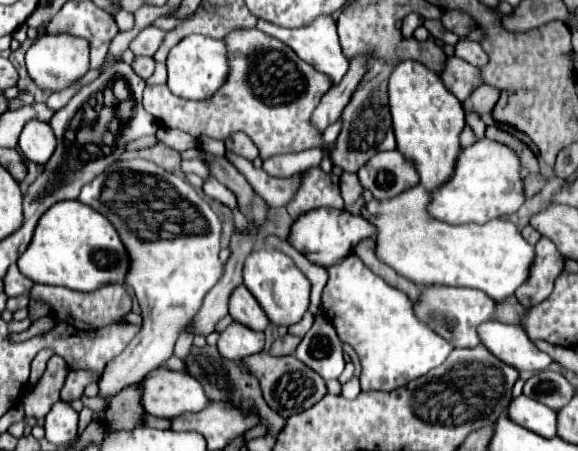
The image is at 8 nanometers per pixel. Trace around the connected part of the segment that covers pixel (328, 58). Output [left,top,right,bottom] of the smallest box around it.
[257,16,349,84]

